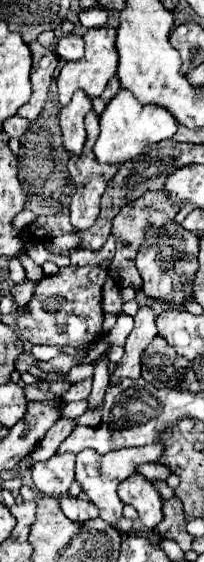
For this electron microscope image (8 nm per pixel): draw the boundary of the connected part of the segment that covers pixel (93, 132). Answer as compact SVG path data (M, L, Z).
M90 111L90 115L86 115L86 131L88 131L88 139L84 143L84 149L80 155L70 155L70 161L68 161L68 171L78 187L76 195L72 197L72 205L70 205L70 221L72 221L72 227L78 229L78 231L86 231L90 229L98 215L100 215L100 199L102 199L102 193L106 189L106 183L116 175L116 167L112 165L100 165L96 163L96 157L92 153L92 147L100 135L100 125L98 125L98 115L94 111Z

